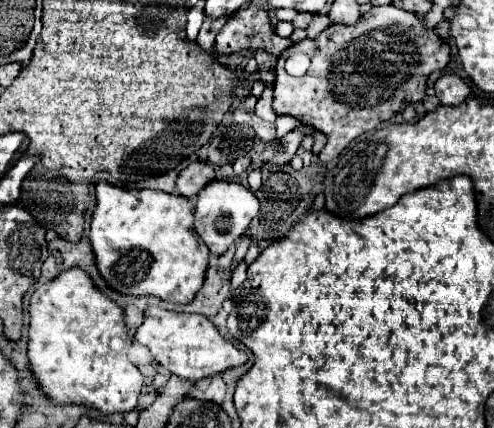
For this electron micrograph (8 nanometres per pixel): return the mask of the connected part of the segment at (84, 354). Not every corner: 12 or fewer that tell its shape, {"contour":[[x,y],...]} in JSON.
{"contour":[[72,266],[30,296],[54,404],[136,408],[122,306]]}

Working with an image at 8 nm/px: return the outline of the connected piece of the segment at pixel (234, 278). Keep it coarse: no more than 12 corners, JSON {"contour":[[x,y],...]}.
{"contour":[[240,262],[231,275],[232,289],[240,286],[246,279],[247,265]]}

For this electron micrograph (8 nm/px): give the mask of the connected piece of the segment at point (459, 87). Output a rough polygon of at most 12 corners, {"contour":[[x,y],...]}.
{"contour":[[458,74],[434,82],[440,104],[458,106],[472,90]]}

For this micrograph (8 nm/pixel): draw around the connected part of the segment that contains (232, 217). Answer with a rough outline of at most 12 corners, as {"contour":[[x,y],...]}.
{"contour":[[238,182],[198,192],[194,230],[224,254],[260,210]]}

